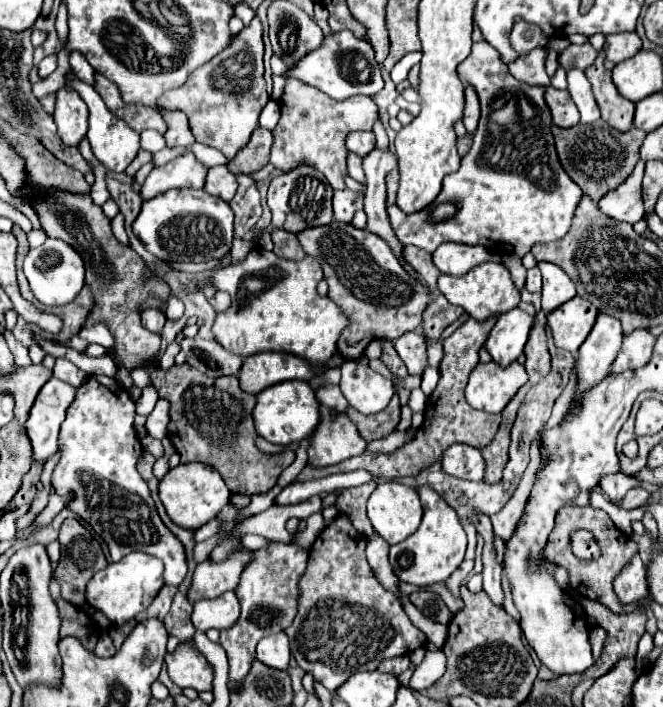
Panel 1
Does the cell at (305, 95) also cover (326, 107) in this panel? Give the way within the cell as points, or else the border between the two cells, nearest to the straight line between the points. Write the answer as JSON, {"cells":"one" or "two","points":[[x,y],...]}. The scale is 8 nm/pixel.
{"cells":"one","points":[[314,103]]}

